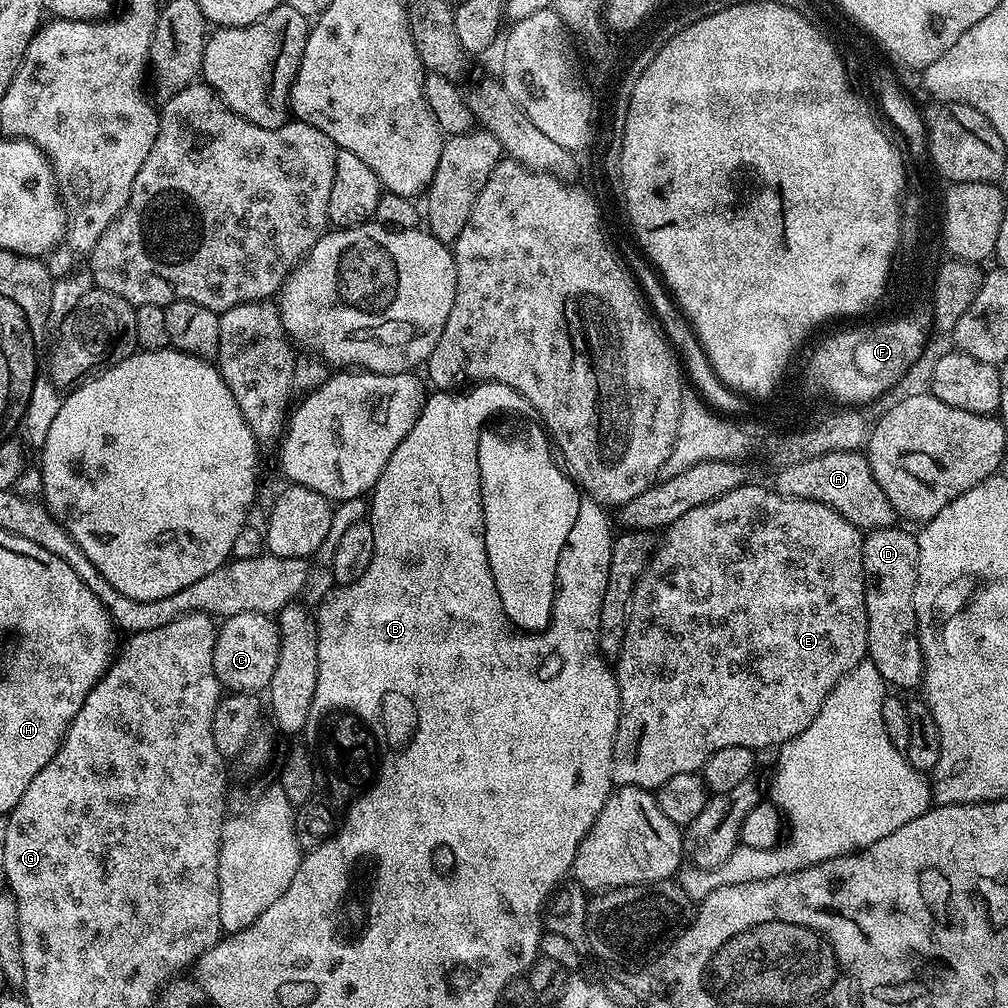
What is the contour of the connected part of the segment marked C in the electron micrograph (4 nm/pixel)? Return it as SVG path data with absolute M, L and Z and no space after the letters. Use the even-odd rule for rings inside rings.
M247 612L227 617L217 633L215 670L221 685L232 692L260 694L267 689L278 666L280 626L271 615Z

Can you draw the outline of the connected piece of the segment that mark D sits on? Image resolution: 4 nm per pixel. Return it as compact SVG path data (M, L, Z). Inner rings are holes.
M900 526L891 528L874 528L871 529L863 537L864 545L862 546L862 566L864 567L864 605L866 606L866 614L868 615L868 655L867 659L874 662L874 666L878 666L878 674L882 674L885 685L894 687L896 690L904 690L900 688L916 688L921 687L924 678L924 654L920 645L920 638L916 635L916 615L914 614L914 586L916 585L916 571L918 570L918 546L916 545L916 536L913 533L903 532Z

